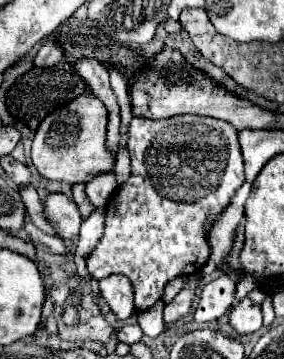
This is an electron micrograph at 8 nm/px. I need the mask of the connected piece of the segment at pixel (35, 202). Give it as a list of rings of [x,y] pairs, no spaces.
[[[30,184],[26,185],[26,187],[20,187],[19,192],[26,206],[30,221],[46,234],[57,236],[54,228],[42,213],[43,206],[36,189]]]

